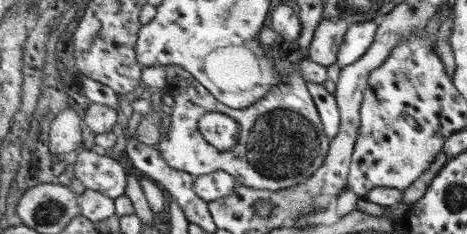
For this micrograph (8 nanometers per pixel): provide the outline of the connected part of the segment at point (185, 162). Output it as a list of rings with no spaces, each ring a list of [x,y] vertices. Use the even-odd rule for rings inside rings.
[[[286,56],[281,58],[281,72],[283,72],[281,76],[283,81],[273,86],[273,89],[270,89],[264,98],[246,109],[235,109],[220,102],[182,65],[168,65],[166,90],[175,100],[175,105],[172,108],[173,124],[171,124],[169,132],[164,134],[163,139],[156,146],[156,150],[160,150],[172,168],[189,172],[193,174],[194,178],[217,170],[224,170],[229,172],[240,185],[249,186],[256,190],[272,191],[290,189],[310,180],[326,160],[332,138],[326,135],[321,113],[313,94],[309,91],[308,82],[304,80],[295,64],[290,62]],[[209,112],[223,112],[237,120],[236,122],[240,124],[240,130],[242,130],[239,144],[230,150],[218,150],[204,138],[199,130],[199,120],[202,115]]]

